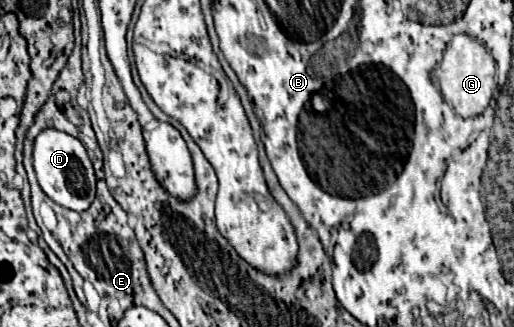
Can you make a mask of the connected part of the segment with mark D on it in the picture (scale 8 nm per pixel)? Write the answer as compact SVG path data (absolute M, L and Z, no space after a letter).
M48 128L38 134L34 142L34 170L42 192L68 210L84 212L96 198L96 174L86 148L80 140L68 136L66 132Z

